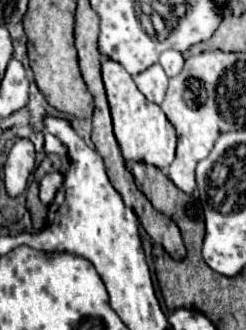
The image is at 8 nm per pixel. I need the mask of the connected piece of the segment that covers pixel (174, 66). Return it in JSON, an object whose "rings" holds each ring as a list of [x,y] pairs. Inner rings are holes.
{"rings":[[[169,49],[169,51],[163,51],[163,53],[161,53],[159,63],[161,63],[161,67],[165,69],[165,73],[167,73],[169,77],[173,77],[173,75],[177,75],[177,73],[183,69],[183,55],[181,55],[179,51]]]}

